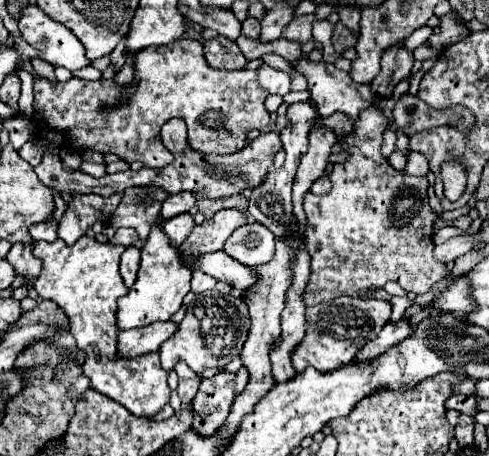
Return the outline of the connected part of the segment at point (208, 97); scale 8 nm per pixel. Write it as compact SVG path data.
M178 39L166 47L148 47L136 55L136 61L136 93L126 105L118 105L122 87L112 79L86 81L72 77L54 87L36 75L34 107L44 113L40 119L62 133L66 147L74 151L94 149L98 153L116 153L124 161L140 161L144 167L164 167L170 163L172 153L160 141L160 127L172 117L186 121L190 147L216 155L244 149L248 131L262 129L262 117L264 127L270 123L264 107L268 91L258 85L256 71L212 69L198 41Z

